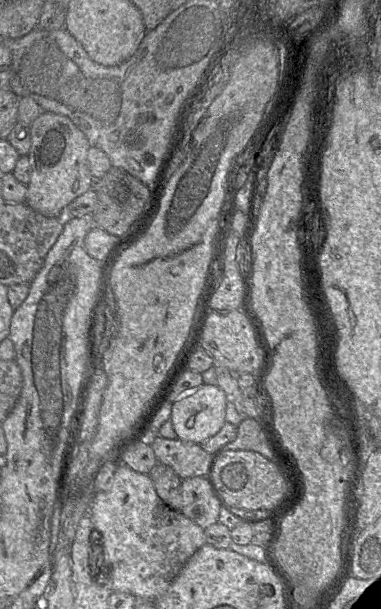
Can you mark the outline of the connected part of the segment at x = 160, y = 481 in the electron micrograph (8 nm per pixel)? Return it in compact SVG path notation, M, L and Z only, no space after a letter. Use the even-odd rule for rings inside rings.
M157 462L152 468L149 476L153 482L157 495L162 501L170 508L180 511L182 507L182 479L171 467L160 462Z

